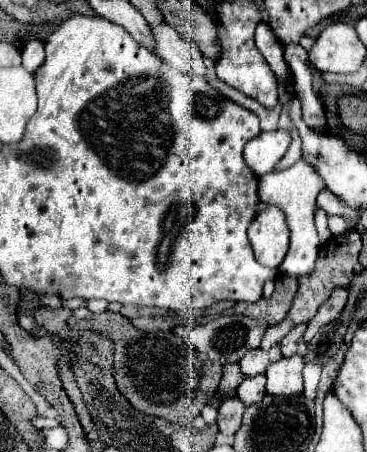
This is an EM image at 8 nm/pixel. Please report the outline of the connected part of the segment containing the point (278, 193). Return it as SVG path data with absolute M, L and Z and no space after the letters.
M299 159L293 167L285 171L271 171L259 179L259 201L261 203L273 203L287 215L287 225L291 229L291 245L285 261L281 263L281 273L293 279L301 279L305 275L313 273L317 255L319 255L319 237L313 225L313 213L315 213L315 199L319 191L323 191L325 185L321 183L321 175L317 175L315 167L311 163L305 163Z

